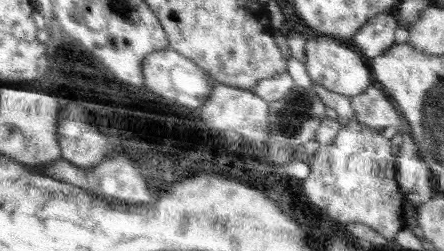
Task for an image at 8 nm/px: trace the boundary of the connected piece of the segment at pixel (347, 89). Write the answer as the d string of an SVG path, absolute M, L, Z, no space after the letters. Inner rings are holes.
M328 35L309 40L305 44L303 64L307 74L311 77L311 81L325 89L348 97L361 94L371 85L369 81L371 78L370 68L367 68L367 64L363 60L363 55L353 48L349 42L337 38L333 40Z

